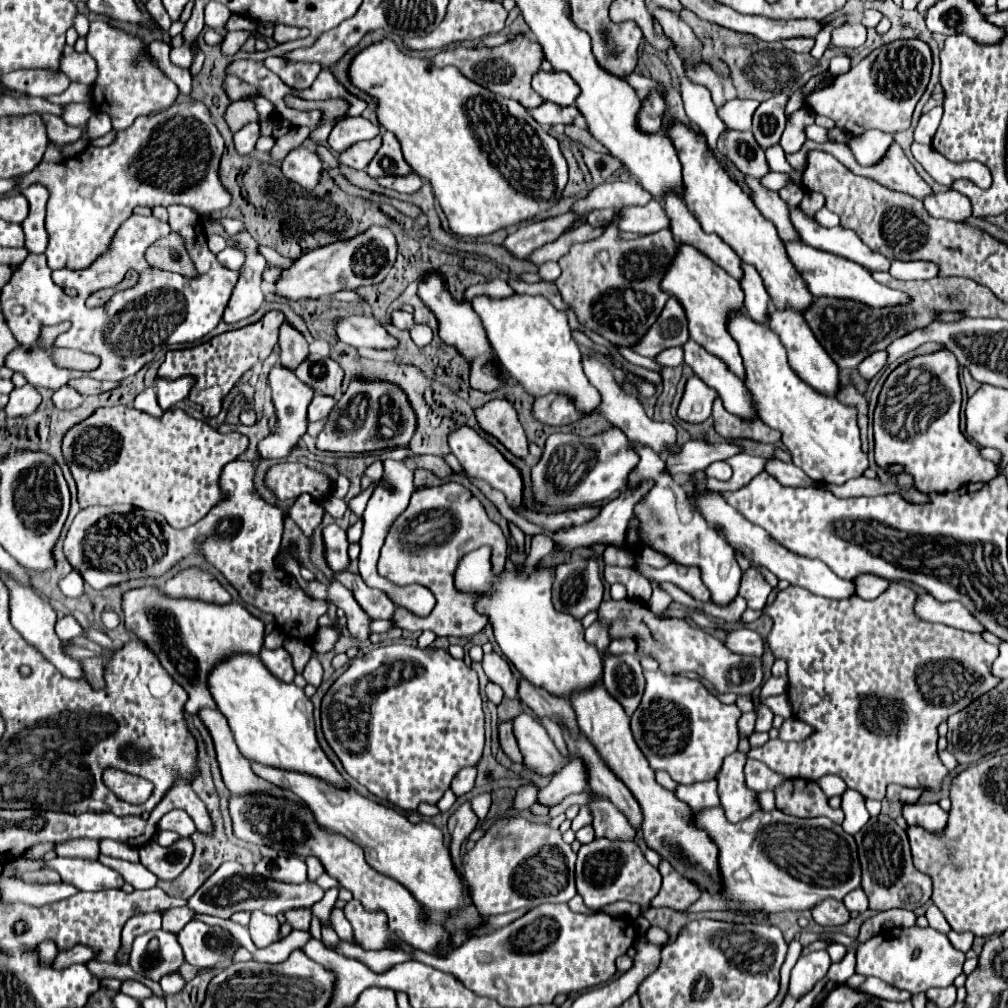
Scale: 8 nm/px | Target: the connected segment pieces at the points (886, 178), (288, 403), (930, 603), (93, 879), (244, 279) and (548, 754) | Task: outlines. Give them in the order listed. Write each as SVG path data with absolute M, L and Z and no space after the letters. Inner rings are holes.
M896 142L888 148L884 158L872 166L860 166L856 162L852 150L846 144L822 144L822 150L832 152L832 156L836 156L854 174L868 176L868 178L884 184L886 188L892 188L898 192L908 192L910 196L914 196L918 200L922 200L924 196L928 196L928 192L932 192L932 188L916 174L914 166L910 164L910 160L904 156L902 148Z
M274 366L270 372L270 388L272 388L272 402L276 406L276 430L278 432L270 432L264 440L260 440L258 444L258 454L260 458L274 458L274 460L284 460L288 458L288 454L294 450L294 446L298 444L298 440L306 434L306 426L308 426L308 418L306 418L306 410L308 404L314 396L312 388L302 384L294 372L282 368L282 366Z
M920 594L916 602L916 614L928 622L940 622L944 626L952 626L964 632L982 634L984 626L968 612L968 608L960 602L940 602L930 594Z
M56 858L58 860L58 874L62 882L72 884L80 890L108 890L108 888L122 888L124 876L116 870L100 864L98 860L86 858Z
M242 232L238 236L232 236L236 240L236 248L240 248L246 254L246 262L240 270L240 280L232 292L232 298L224 310L224 322L234 324L242 318L252 316L262 304L264 304L264 294L262 294L262 272L266 268L264 256L258 254L258 244L252 240L248 232Z
M526 712L514 718L514 736L524 756L522 764L540 776L558 774L570 762L558 752L546 728Z

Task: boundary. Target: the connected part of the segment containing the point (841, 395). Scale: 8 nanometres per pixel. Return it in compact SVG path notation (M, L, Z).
M852 384L850 386L840 386L836 398L848 406L858 408L858 427L860 430L860 437L862 442L863 452L868 452L868 400L864 398L864 394L860 394Z

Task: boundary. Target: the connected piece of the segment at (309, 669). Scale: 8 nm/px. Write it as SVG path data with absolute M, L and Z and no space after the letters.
M310 658L310 662L306 664L302 676L306 678L308 684L312 684L312 686L320 686L320 682L322 682L322 666L320 666L318 658Z

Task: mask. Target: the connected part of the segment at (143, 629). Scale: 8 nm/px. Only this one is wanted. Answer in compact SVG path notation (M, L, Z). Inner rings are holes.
M132 588L122 594L124 626L136 640L156 654L170 676L186 690L186 712L216 708L208 692L208 672L232 654L258 654L264 644L264 622L254 618L242 604L210 604L192 598L170 598L160 588Z

